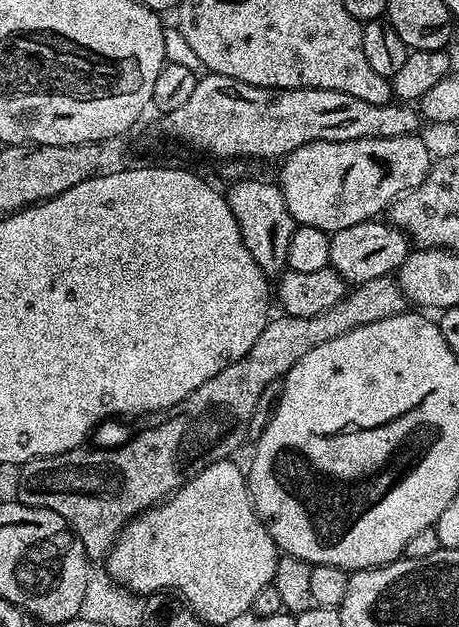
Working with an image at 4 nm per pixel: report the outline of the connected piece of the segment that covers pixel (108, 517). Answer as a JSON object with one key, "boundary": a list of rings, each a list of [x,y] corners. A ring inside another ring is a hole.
{"boundary":[[[392,276],[379,279],[367,279],[367,283],[354,285],[352,289],[341,298],[339,303],[317,316],[291,316],[280,314],[281,317],[270,318],[255,347],[243,355],[235,363],[223,367],[215,379],[207,379],[203,387],[199,387],[186,400],[185,410],[176,410],[166,421],[145,429],[142,433],[134,432],[128,441],[114,449],[101,449],[96,447],[82,447],[61,453],[57,457],[37,457],[26,465],[20,466],[17,477],[16,500],[22,505],[50,509],[59,515],[73,530],[73,533],[83,543],[85,554],[91,559],[108,558],[109,550],[121,536],[125,524],[153,506],[161,504],[166,497],[182,489],[185,484],[199,471],[203,471],[211,463],[224,461],[234,456],[233,452],[246,444],[248,424],[253,414],[262,404],[264,389],[273,381],[280,380],[289,369],[298,362],[308,351],[314,350],[320,343],[330,342],[339,335],[353,330],[357,326],[377,322],[379,319],[389,318],[393,314],[404,313],[409,304],[403,295],[396,280]]]}

